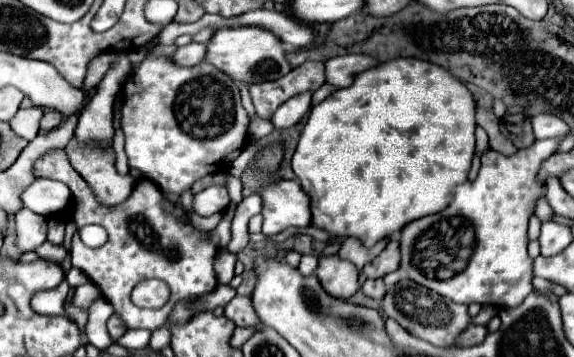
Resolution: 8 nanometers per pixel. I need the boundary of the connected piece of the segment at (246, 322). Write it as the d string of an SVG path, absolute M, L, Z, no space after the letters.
M235 295L227 305L225 305L225 317L231 319L237 327L249 327L249 325L257 325L259 329L263 327L257 319L257 313L251 305L251 297L241 297Z

